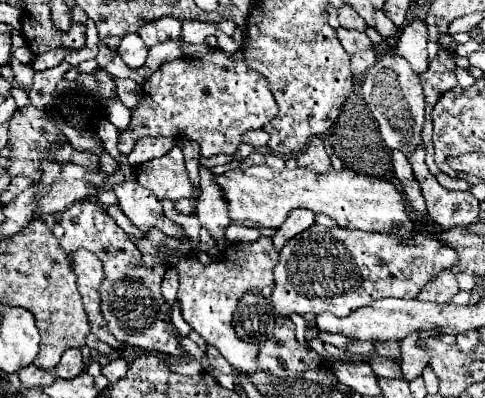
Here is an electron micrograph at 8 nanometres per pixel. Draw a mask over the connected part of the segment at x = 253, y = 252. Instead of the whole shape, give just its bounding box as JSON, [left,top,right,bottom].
[178,237,278,373]

